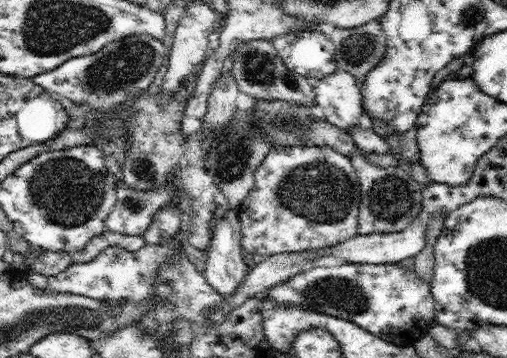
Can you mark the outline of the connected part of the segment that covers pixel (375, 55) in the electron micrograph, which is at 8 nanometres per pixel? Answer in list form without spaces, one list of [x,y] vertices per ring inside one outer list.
[[[379,19],[367,22],[357,28],[337,28],[330,35],[331,42],[335,45],[336,62],[338,69],[350,72],[362,88],[365,75],[379,64],[387,50],[387,37],[383,32]]]

